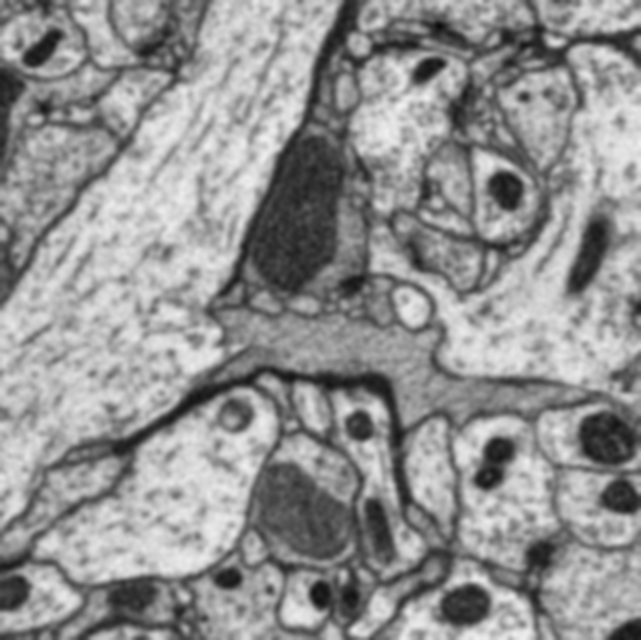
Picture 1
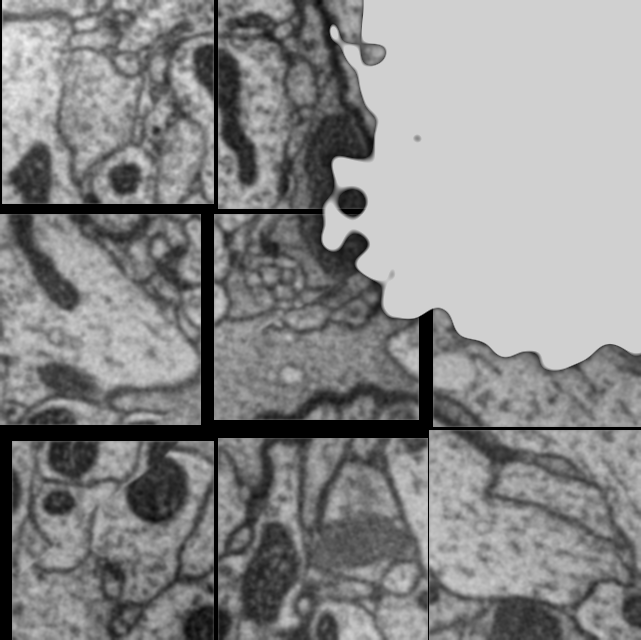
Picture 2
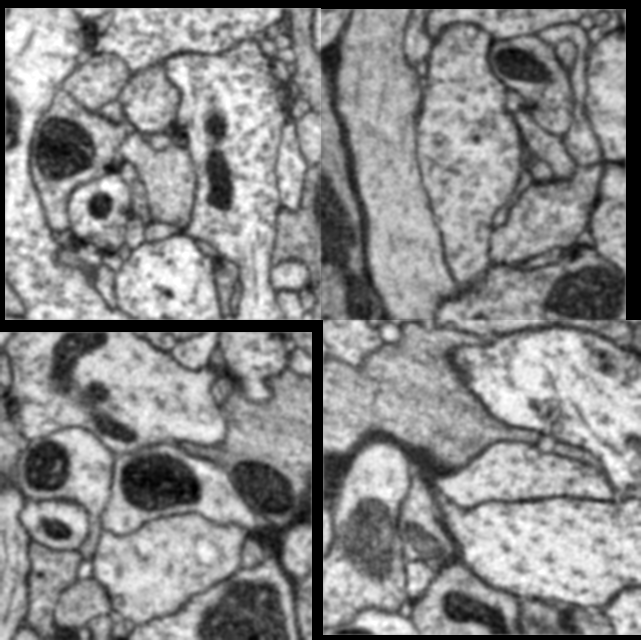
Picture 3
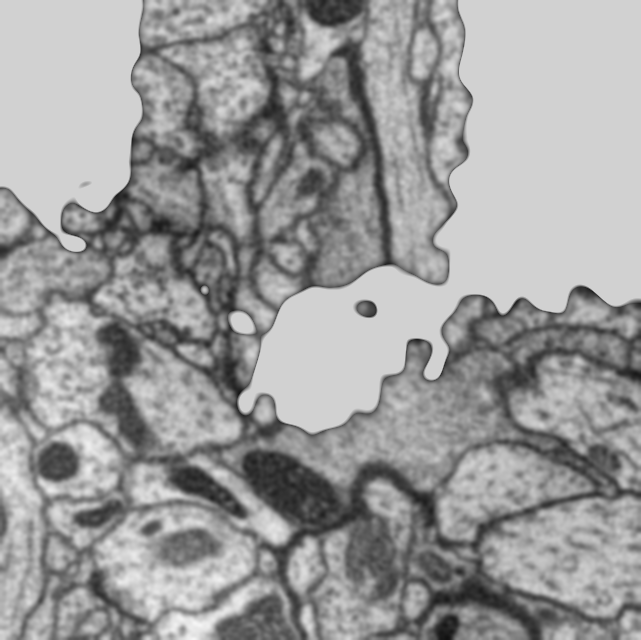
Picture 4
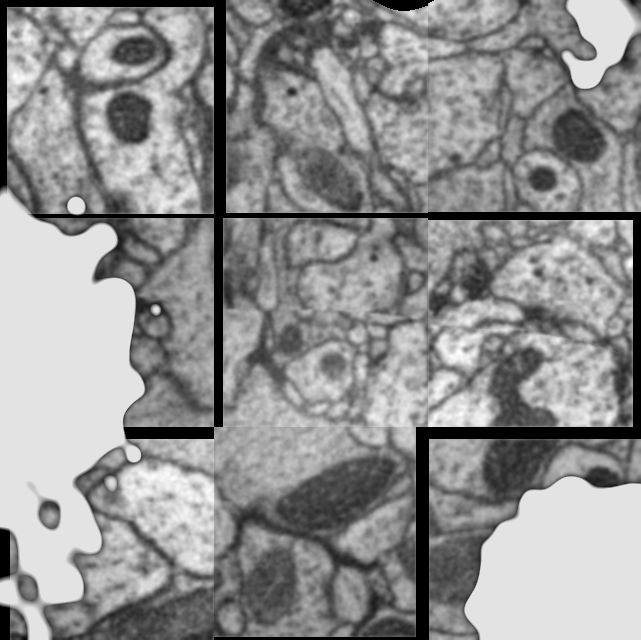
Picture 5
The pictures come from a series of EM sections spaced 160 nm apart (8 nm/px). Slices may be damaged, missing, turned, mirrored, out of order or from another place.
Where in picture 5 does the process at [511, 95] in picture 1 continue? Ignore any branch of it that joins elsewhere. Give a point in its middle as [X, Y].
[564, 126]

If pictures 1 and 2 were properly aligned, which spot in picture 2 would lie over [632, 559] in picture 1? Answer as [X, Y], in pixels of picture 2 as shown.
[24, 581]

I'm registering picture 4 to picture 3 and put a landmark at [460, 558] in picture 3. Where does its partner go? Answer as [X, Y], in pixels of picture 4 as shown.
[458, 563]

